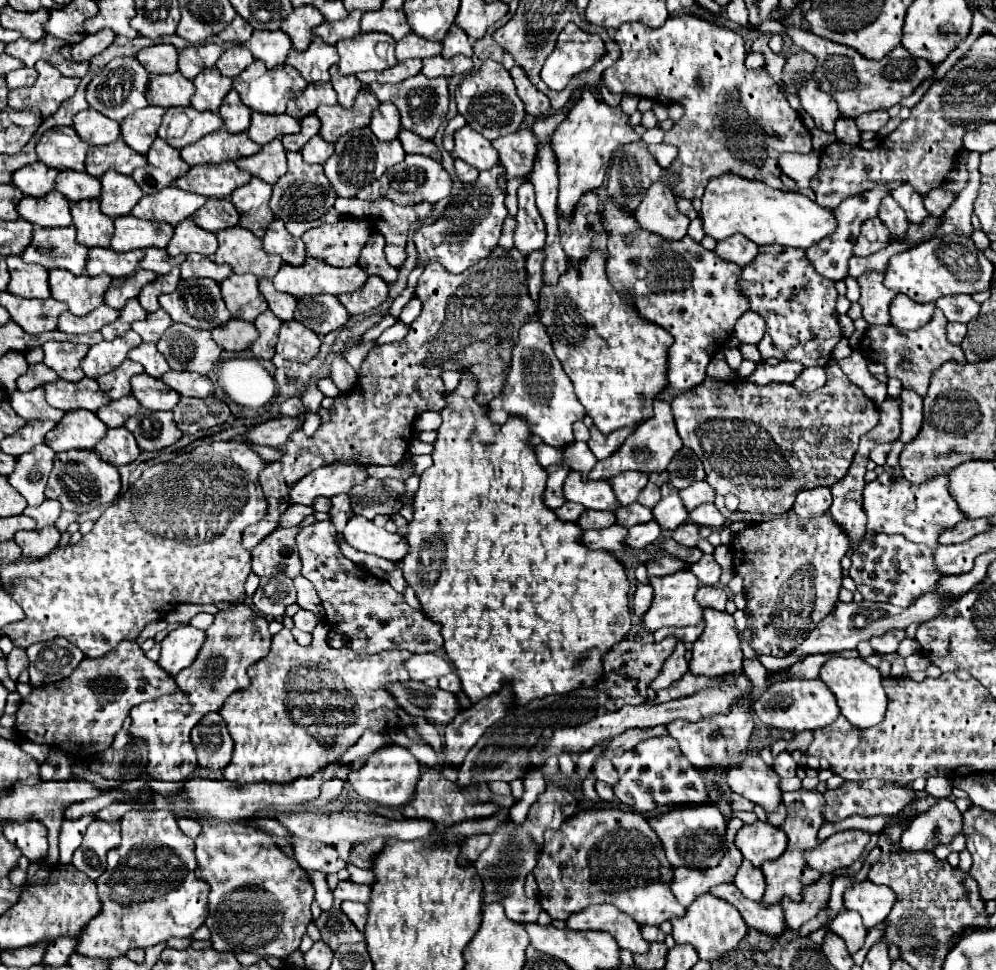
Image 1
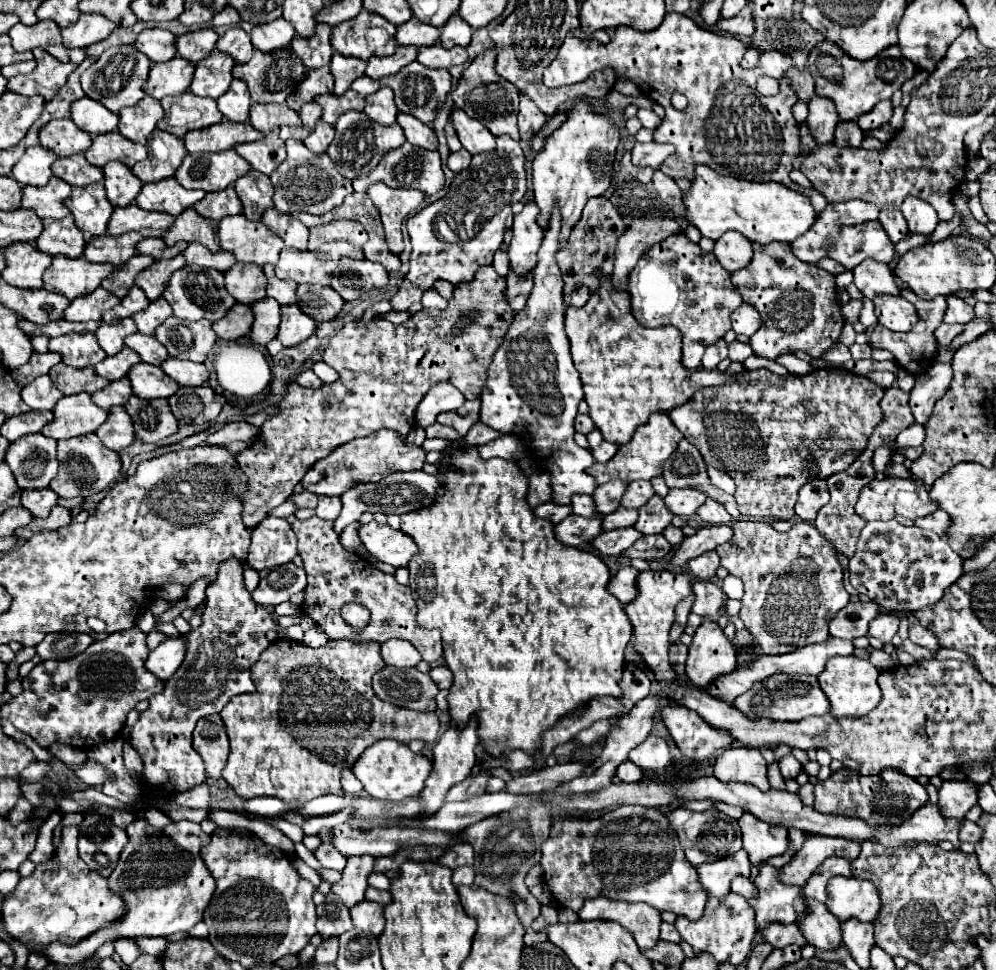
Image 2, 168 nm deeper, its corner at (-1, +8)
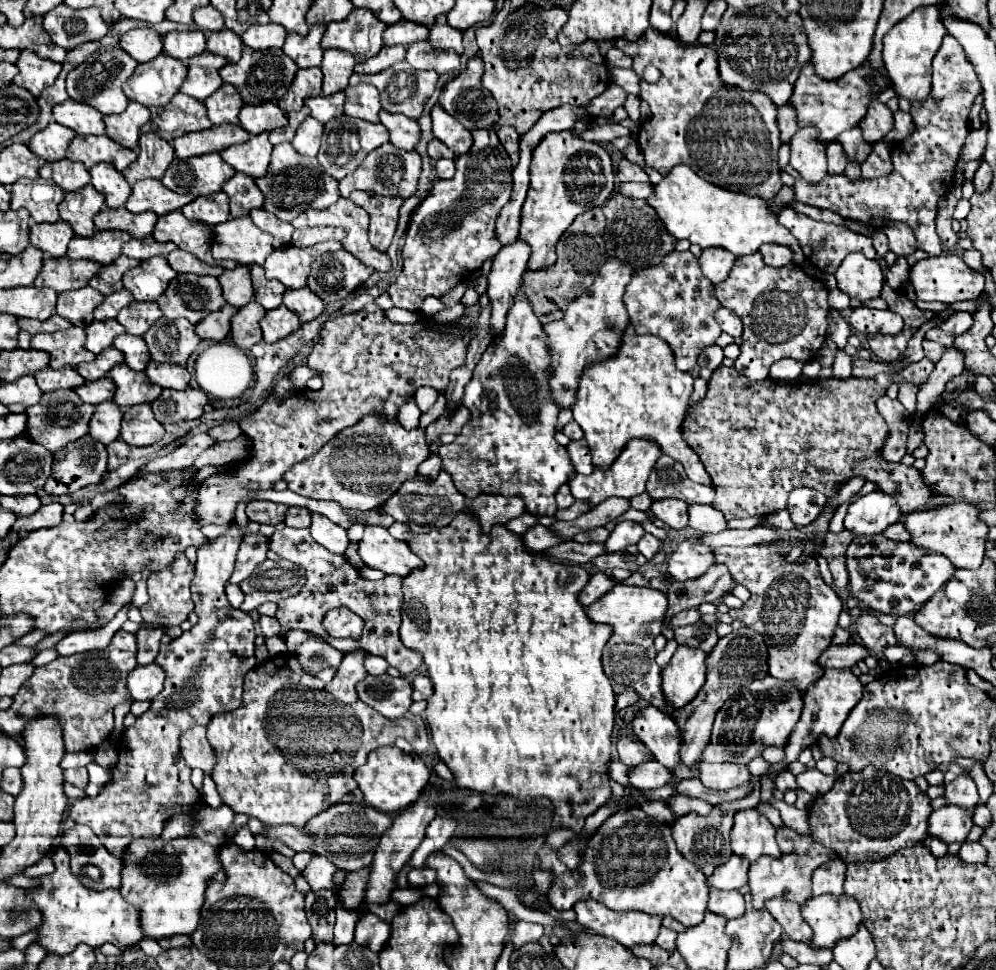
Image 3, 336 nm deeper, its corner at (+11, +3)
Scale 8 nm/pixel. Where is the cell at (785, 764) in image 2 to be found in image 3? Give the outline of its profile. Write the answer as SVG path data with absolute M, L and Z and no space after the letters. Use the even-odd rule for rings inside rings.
M789 770L781 772L781 774L775 778L775 788L777 788L777 790L781 790L781 792L787 792L787 790L795 790L795 788L797 788L795 776L793 776Z

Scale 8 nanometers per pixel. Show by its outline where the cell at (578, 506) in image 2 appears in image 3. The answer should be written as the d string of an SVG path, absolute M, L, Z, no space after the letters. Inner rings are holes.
M565 482L561 488L559 488L559 492L557 492L557 506L559 508L569 508L571 504L573 504L573 496L571 496L571 490L569 490L569 484Z

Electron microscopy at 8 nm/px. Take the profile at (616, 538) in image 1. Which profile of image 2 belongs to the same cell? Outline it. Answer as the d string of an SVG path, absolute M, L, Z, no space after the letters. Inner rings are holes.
M575 513L567 517L563 523L555 525L557 539L565 545L575 545L575 547L587 547L589 541L593 541L601 531L603 531L601 519L583 519Z

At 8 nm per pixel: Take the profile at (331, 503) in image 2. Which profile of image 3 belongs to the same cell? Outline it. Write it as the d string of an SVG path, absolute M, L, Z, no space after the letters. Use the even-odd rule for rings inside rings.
M289 508L285 516L285 526L289 528L309 528L311 512L307 508Z

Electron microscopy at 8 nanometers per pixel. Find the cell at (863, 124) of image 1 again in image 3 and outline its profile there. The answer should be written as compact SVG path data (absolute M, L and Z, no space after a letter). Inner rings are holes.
M871 100L865 118L859 122L859 128L863 130L867 142L875 144L883 140L889 130L893 130L893 112L883 102Z

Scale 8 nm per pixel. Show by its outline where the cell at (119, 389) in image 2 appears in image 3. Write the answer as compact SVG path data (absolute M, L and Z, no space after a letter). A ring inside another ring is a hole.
M105 376L105 378L101 378L101 380L85 382L83 386L77 386L75 392L79 394L79 398L81 398L83 402L89 402L89 404L101 404L101 402L113 400L113 394L115 394L115 382L111 382L111 378Z

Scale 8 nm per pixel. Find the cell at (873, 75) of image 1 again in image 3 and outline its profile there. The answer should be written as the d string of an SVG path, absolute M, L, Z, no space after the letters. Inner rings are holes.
M805 64L797 82L793 96L789 98L789 104L797 110L797 124L799 128L815 126L819 130L817 140L823 144L833 142L843 130L857 126L867 112L869 100L873 100L871 94L875 94L885 84L883 78L879 78L879 74L871 70L867 64L847 72L839 80L821 80L819 76L813 74L813 66Z

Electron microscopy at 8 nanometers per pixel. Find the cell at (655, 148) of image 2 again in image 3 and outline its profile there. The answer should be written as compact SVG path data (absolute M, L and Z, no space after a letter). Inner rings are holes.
M625 158L619 162L617 178L621 182L651 182L649 176L645 174L645 170L641 166L637 166L637 164L633 164L633 162L625 160Z

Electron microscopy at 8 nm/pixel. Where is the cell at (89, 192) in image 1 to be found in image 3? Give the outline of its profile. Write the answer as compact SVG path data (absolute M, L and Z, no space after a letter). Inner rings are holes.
M67 158L59 160L59 162L47 162L45 166L41 166L39 174L45 180L53 180L65 192L79 190L85 184L89 184L89 170L85 166L79 166L77 162L67 160Z

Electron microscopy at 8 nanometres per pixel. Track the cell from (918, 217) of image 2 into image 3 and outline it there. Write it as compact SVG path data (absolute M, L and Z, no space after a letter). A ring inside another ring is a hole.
M889 222L883 232L889 240L889 250L897 256L909 256L915 252L915 234L905 222Z

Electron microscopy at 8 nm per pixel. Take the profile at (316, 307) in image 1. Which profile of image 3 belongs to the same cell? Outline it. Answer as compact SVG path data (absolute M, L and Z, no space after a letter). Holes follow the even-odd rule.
M299 288L299 290L287 290L283 296L283 304L293 310L301 322L315 320L323 314L325 304L323 300L313 294L309 288Z

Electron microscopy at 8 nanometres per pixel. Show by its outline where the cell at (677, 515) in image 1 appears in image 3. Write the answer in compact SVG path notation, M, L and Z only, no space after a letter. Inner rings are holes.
M619 522L605 542L605 552L613 554L613 552L623 550L625 546L637 544L639 538L643 536L643 532L645 530L637 522Z

